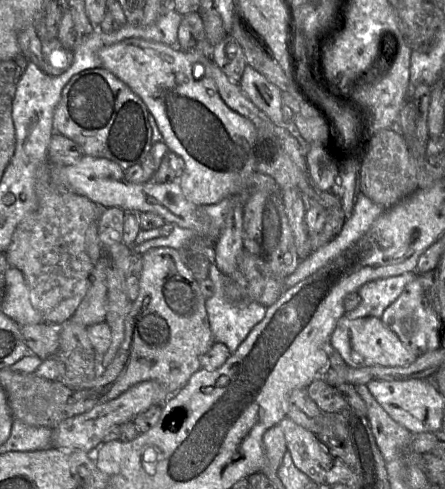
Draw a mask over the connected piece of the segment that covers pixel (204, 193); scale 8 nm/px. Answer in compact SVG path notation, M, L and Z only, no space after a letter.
M130 38L102 47L98 56L103 68L113 73L142 99L156 120L165 145L170 152L183 159L184 170L178 182L188 201L203 207L215 205L229 196L249 193L249 179L256 172L253 146L257 129L248 118L225 104L211 75L206 75L202 63L196 63L197 60L212 59L212 45L206 38L189 51L160 42Z

